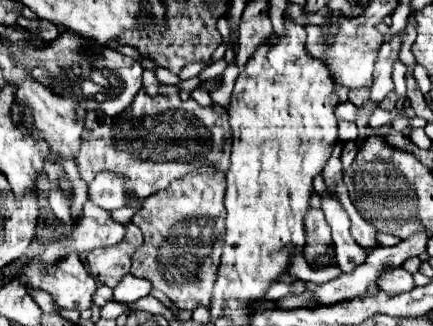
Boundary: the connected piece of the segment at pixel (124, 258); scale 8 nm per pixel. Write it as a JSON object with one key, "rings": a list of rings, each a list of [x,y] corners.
{"rings":[[[128,224],[126,230],[128,232],[126,232],[124,238],[118,244],[108,246],[104,250],[94,250],[94,252],[88,254],[88,258],[102,260],[102,262],[90,262],[94,266],[94,268],[90,268],[90,274],[98,276],[98,264],[100,264],[100,268],[106,268],[106,272],[102,270],[102,274],[110,276],[110,278],[100,278],[102,280],[100,284],[106,284],[110,288],[114,288],[122,280],[122,276],[126,276],[130,272],[132,256],[134,256],[134,252],[144,243],[143,234],[138,226]]]}

